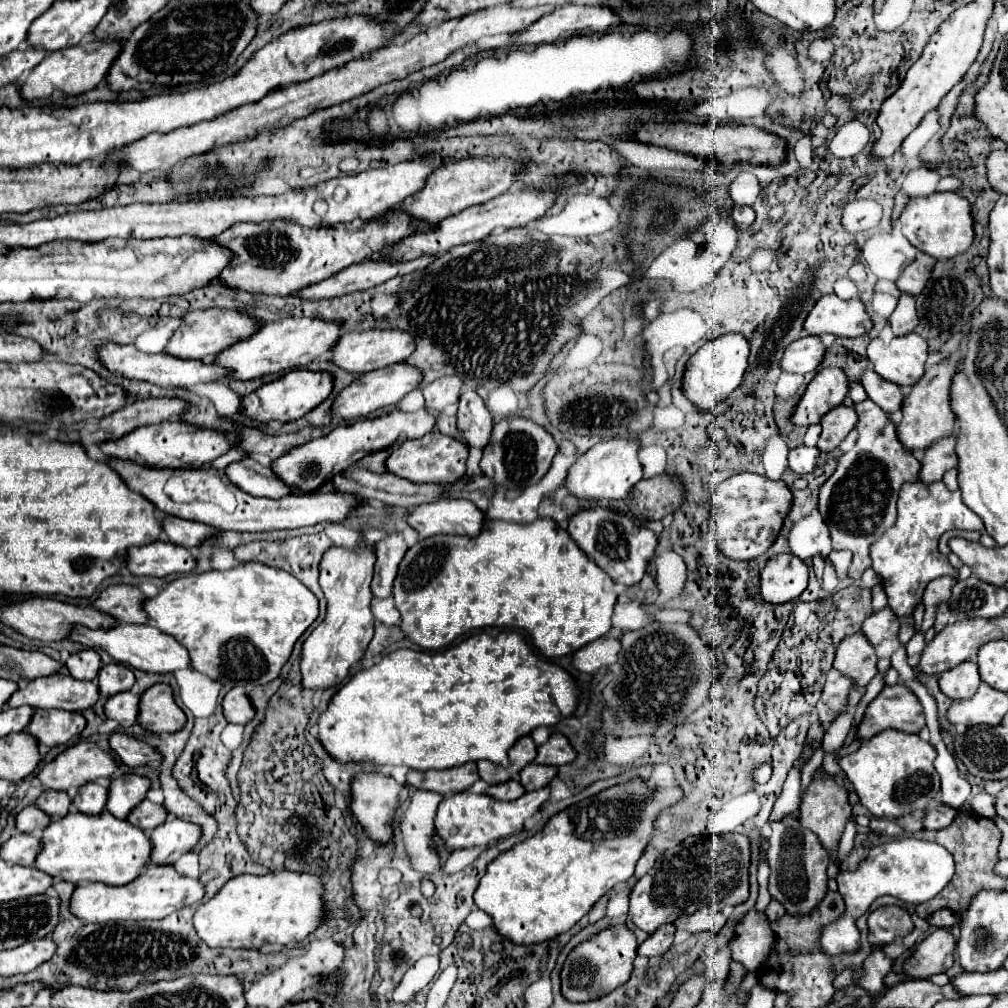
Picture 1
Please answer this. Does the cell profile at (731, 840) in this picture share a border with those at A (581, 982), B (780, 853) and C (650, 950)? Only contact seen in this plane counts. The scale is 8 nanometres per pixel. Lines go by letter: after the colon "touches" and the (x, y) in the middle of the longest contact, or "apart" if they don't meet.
A: touches (632, 924)
B: apart
C: touches (661, 925)

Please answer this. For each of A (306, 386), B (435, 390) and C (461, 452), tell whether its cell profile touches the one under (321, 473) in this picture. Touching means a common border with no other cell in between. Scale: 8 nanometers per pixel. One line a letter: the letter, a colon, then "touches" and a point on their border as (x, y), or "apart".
A: apart
B: touches (430, 411)
C: touches (412, 438)

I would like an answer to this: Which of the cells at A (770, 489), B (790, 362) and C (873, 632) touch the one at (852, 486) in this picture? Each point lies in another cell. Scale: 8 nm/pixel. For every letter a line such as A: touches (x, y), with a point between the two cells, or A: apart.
A: apart
B: apart
C: apart

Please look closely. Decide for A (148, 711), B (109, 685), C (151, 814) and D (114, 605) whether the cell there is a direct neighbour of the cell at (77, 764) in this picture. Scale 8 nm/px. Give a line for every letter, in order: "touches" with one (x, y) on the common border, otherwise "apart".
A: apart
B: apart
C: apart
D: apart

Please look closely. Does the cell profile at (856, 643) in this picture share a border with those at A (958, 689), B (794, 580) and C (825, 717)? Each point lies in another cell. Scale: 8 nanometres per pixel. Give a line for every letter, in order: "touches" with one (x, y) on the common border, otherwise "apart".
A: apart
B: apart
C: touches (849, 679)

